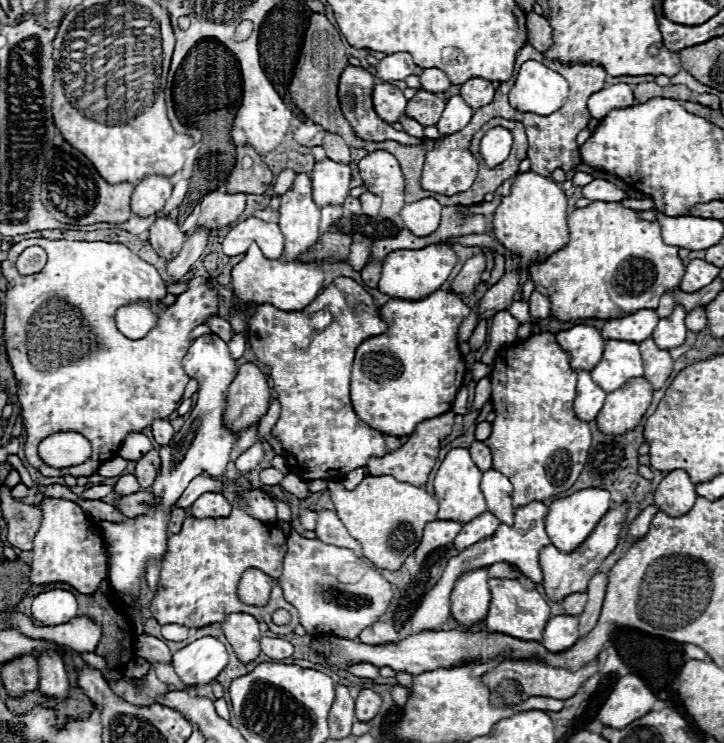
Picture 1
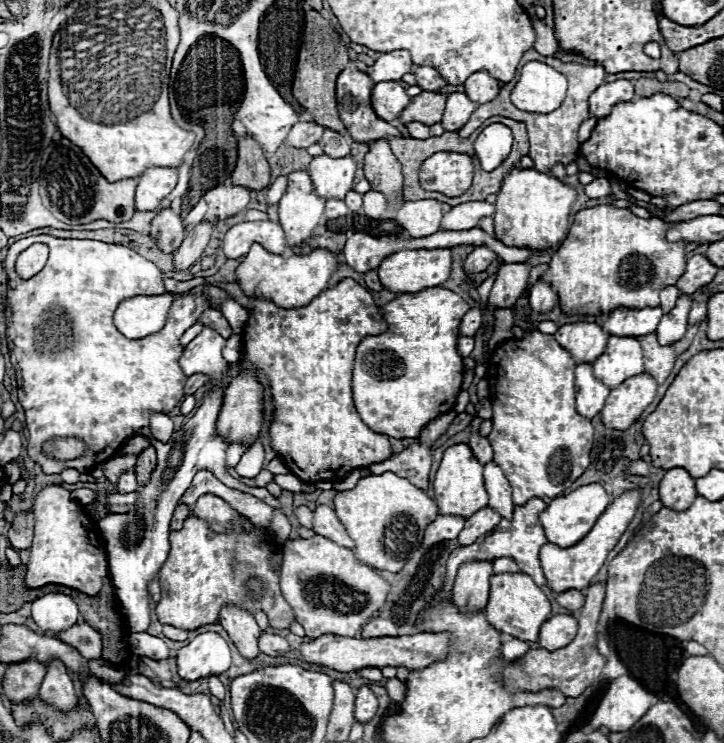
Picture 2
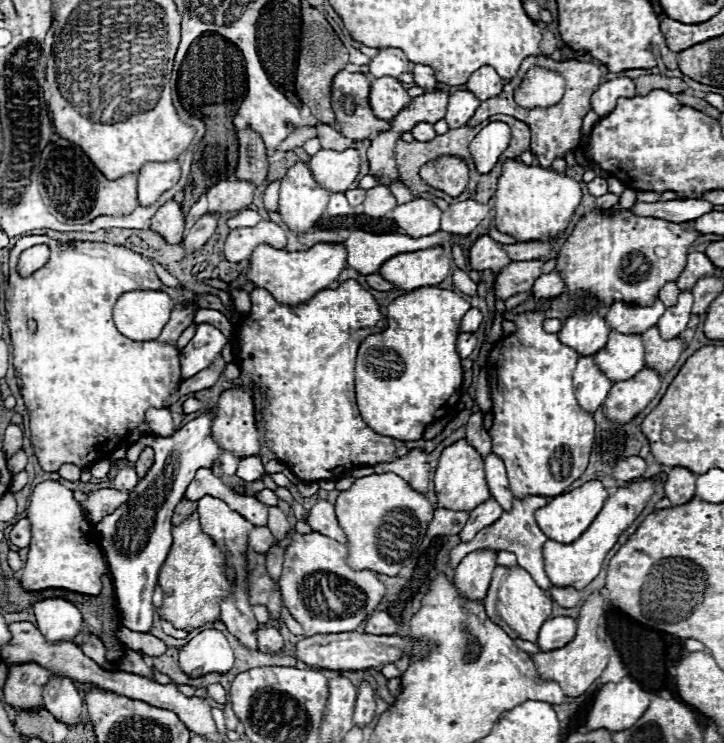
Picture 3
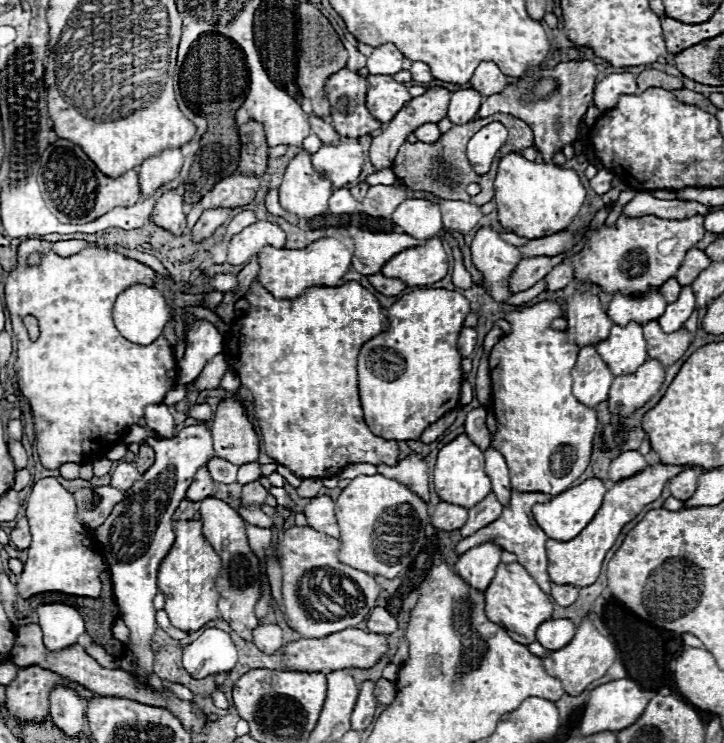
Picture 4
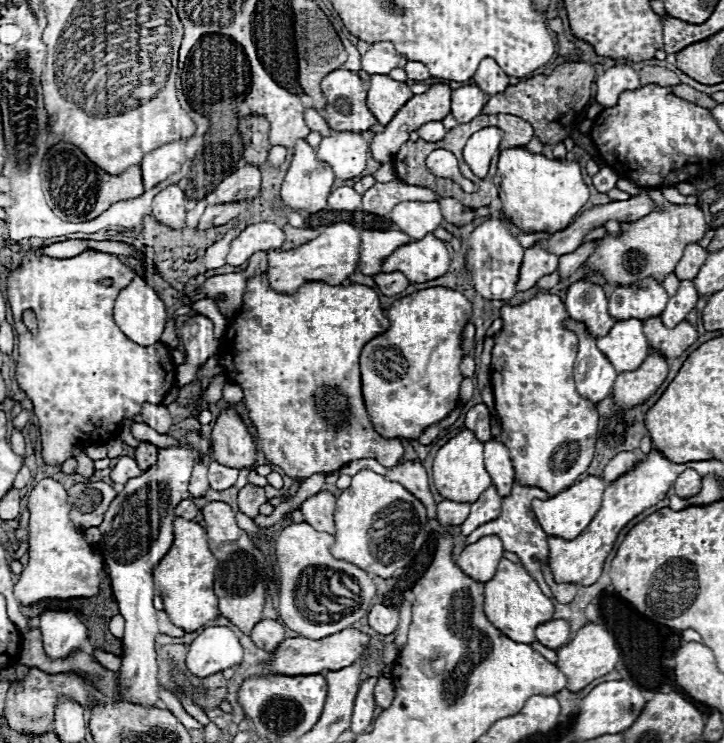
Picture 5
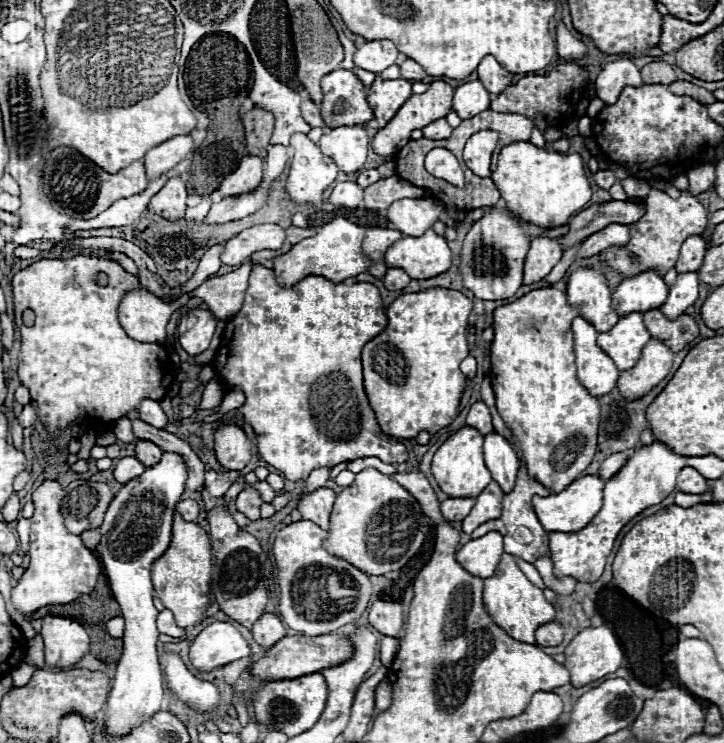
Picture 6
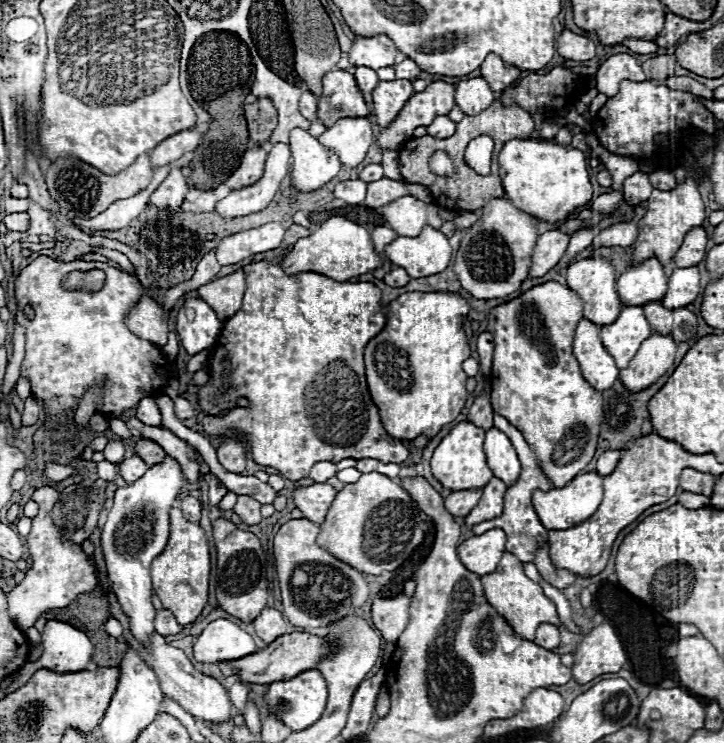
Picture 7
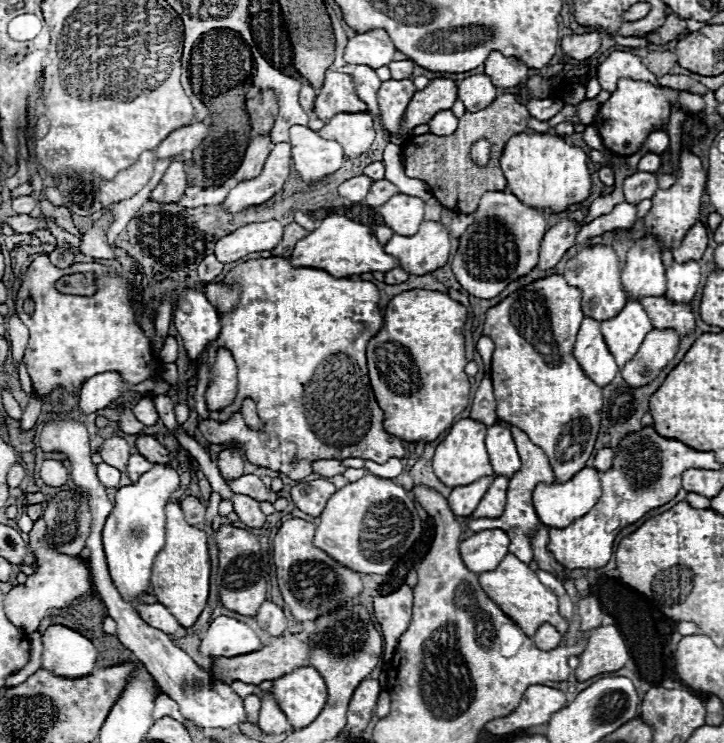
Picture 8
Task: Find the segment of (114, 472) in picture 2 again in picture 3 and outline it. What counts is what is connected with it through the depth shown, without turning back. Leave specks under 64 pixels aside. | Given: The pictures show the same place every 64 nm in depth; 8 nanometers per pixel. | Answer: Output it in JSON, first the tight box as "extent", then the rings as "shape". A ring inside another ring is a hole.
{"extent":[96,410,222,634],"shape":[[[214,410],[204,412],[168,438],[142,436],[137,443],[130,446],[126,454],[126,460],[130,464],[138,460],[141,449],[146,446],[154,448],[156,460],[148,470],[148,474],[132,490],[134,500],[122,504],[100,524],[96,524],[96,532],[100,534],[100,546],[110,566],[118,606],[122,610],[122,624],[134,632],[148,634],[154,622],[152,594],[156,588],[158,570],[164,564],[168,550],[172,546],[172,512],[184,498],[186,486],[192,482],[196,470],[202,466],[212,468],[212,464],[222,454],[222,450],[216,446],[210,434],[212,418]]]}

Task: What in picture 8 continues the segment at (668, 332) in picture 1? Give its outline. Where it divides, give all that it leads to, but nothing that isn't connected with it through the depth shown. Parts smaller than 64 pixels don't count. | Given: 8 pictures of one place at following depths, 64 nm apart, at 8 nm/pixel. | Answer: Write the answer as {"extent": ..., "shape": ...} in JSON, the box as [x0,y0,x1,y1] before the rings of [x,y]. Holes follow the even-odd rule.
{"extent":[666,262,700,302],"shape":[[[672,262],[666,270],[666,298],[672,302],[690,302],[700,284],[700,266],[698,262]]]}

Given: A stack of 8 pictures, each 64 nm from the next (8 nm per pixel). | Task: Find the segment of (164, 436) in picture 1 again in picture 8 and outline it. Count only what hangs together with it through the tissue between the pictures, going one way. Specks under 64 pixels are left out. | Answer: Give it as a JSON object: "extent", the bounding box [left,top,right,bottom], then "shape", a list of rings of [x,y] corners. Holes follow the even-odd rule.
{"extent":[132,398,158,426],"shape":[[[142,398],[132,410],[134,410],[134,416],[138,418],[138,422],[142,422],[144,426],[152,426],[158,420],[158,414],[156,414],[150,398]]]}

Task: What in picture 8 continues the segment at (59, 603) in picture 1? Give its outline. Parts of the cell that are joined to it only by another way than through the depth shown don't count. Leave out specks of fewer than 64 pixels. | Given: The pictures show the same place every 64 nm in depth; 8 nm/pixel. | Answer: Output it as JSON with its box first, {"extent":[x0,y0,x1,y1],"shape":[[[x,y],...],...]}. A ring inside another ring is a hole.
{"extent":[44,624,96,678],"shape":[[[56,624],[44,632],[44,670],[62,678],[82,678],[94,672],[96,658],[96,646],[80,632]]]}

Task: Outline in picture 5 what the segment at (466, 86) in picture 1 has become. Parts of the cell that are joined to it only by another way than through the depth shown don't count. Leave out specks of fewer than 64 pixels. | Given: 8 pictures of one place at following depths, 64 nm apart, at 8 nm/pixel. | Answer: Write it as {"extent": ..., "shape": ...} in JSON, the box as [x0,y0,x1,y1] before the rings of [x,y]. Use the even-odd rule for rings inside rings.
{"extent":[474,58,510,96],"shape":[[[484,58],[480,62],[474,80],[488,96],[500,94],[502,90],[506,90],[506,86],[510,86],[510,76],[494,62],[494,58]]]}

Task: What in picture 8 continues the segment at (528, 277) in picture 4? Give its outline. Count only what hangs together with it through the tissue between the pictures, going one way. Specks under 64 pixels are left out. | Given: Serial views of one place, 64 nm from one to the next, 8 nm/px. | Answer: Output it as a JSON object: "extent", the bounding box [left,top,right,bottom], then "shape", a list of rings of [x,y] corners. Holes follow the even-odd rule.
{"extent":[538,218,580,270],"shape":[[[564,218],[556,226],[552,226],[542,240],[538,268],[548,270],[560,262],[570,246],[576,242],[576,234],[580,232],[580,222],[574,218]]]}

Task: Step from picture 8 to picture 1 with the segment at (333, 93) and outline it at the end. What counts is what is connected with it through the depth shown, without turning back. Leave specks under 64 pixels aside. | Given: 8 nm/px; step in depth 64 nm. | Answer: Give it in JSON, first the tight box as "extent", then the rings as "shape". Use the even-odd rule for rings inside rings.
{"extent":[338,66,424,144],"shape":[[[348,66],[342,72],[342,76],[340,76],[338,100],[340,100],[342,114],[350,122],[354,134],[358,134],[358,138],[370,140],[370,142],[384,142],[384,140],[396,140],[396,142],[402,142],[402,144],[418,144],[418,142],[424,142],[424,140],[418,140],[418,138],[406,134],[404,130],[394,130],[388,122],[384,122],[384,120],[378,118],[378,114],[372,108],[372,88],[374,88],[374,76],[370,72],[366,72],[364,68]]]}

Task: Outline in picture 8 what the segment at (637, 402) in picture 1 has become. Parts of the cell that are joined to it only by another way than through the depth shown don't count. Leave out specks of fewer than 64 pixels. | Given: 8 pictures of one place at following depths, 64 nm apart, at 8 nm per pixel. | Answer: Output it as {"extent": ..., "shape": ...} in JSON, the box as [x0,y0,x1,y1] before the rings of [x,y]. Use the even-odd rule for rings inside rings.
{"extent":[622,328,680,386],"shape":[[[664,328],[664,330],[650,330],[646,334],[640,350],[636,356],[626,362],[622,368],[622,376],[630,386],[644,386],[652,382],[668,362],[674,360],[680,344],[680,334],[676,330]]]}

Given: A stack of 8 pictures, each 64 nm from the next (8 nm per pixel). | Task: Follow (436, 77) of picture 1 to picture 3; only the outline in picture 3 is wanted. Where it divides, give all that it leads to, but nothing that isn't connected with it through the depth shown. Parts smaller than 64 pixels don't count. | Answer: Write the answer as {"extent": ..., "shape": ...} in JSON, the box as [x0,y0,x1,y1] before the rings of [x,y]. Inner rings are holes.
{"extent":[412,64,436,92],"shape":[[[416,64],[414,70],[412,70],[412,74],[414,74],[414,82],[416,82],[418,86],[426,88],[428,92],[432,92],[432,90],[436,88],[434,70],[432,70],[430,66],[426,66],[426,64]]]}

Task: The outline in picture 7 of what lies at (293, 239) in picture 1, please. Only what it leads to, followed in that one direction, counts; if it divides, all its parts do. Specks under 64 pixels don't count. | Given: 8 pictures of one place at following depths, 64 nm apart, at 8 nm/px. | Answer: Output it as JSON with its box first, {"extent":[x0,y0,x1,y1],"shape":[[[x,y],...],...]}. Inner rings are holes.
{"extent":[290,128,340,192],"shape":[[[294,128],[290,132],[292,148],[292,184],[300,192],[312,192],[332,180],[340,170],[340,160],[334,150],[322,146],[308,130]]]}

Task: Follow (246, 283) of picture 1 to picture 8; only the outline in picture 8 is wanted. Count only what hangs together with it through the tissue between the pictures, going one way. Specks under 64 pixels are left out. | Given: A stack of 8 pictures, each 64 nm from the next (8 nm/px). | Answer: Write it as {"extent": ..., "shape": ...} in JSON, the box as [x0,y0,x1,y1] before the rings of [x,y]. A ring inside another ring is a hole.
{"extent":[290,216,400,278],"shape":[[[328,216],[322,220],[322,224],[312,230],[306,238],[302,238],[292,256],[290,262],[294,266],[310,266],[320,268],[336,278],[352,276],[352,274],[364,274],[364,272],[386,272],[390,266],[400,266],[398,258],[388,254],[384,246],[374,238],[374,232],[370,226],[358,224],[346,216]]]}

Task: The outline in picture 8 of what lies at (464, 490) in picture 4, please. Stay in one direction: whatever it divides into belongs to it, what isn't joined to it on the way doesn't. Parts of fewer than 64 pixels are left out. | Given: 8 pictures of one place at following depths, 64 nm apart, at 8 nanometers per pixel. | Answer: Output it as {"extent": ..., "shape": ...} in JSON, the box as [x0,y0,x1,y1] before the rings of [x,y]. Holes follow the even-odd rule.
{"extent":[432,418,494,488],"shape":[[[472,418],[458,420],[450,428],[444,442],[436,448],[436,454],[432,458],[432,468],[434,468],[436,476],[450,488],[470,484],[482,476],[490,476],[494,470],[490,466],[490,458],[488,458],[484,440],[486,440],[486,426],[482,422],[472,420]]]}

